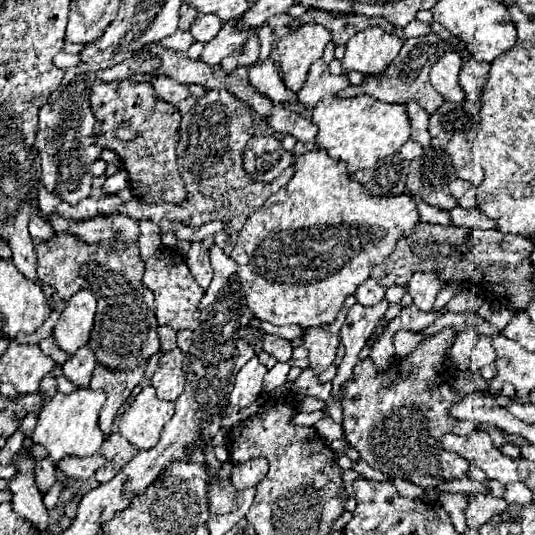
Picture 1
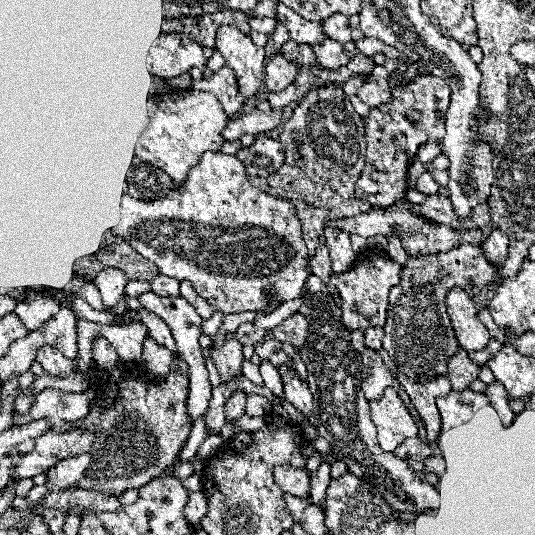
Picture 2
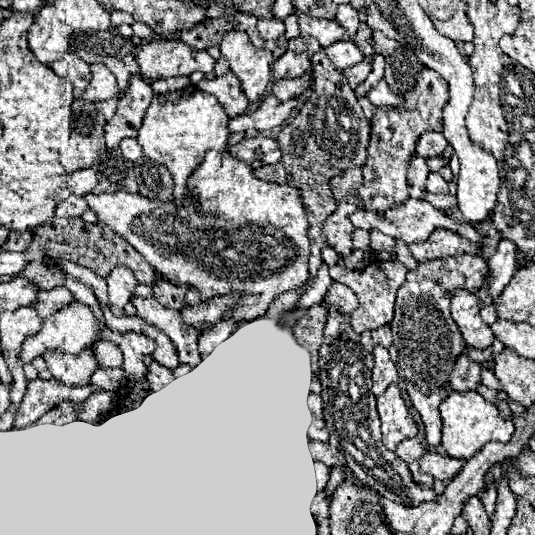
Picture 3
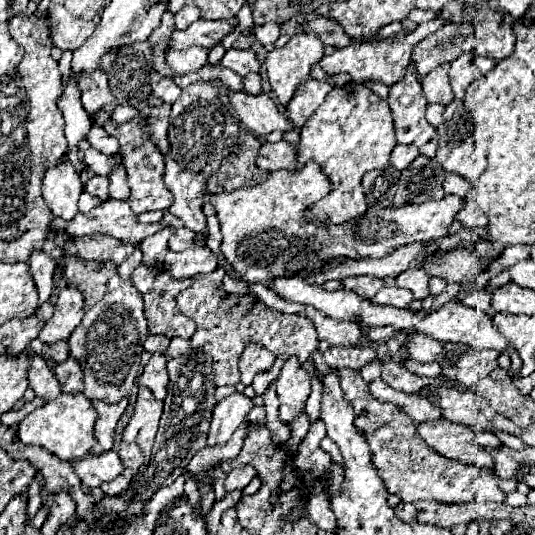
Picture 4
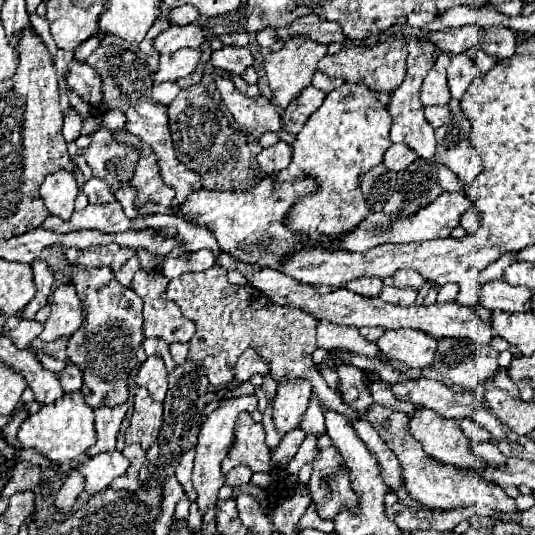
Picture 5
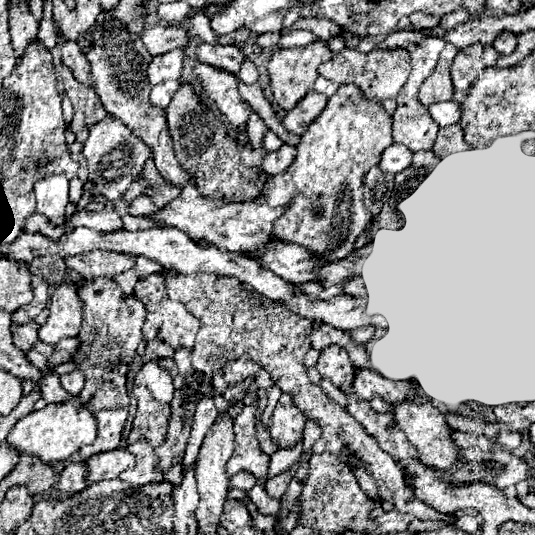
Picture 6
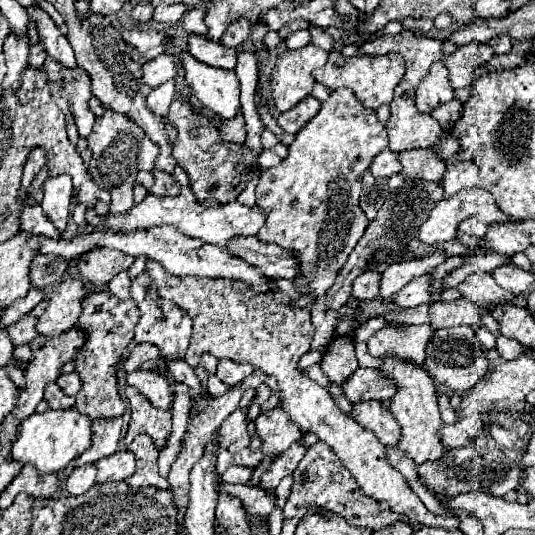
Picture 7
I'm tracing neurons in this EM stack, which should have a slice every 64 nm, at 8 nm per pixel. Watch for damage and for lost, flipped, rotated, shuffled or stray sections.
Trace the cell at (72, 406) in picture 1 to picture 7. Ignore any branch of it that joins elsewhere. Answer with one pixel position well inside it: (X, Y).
(50, 440)

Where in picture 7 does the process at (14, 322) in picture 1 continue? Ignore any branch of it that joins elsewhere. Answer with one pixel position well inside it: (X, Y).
(6, 267)

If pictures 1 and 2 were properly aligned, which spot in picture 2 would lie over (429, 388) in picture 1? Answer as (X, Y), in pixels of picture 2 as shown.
(102, 387)

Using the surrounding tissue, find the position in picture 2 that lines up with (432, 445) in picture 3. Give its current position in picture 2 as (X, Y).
(431, 447)

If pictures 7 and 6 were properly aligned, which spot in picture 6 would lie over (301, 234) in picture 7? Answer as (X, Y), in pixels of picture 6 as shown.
(304, 236)

